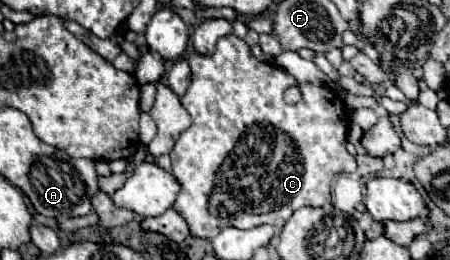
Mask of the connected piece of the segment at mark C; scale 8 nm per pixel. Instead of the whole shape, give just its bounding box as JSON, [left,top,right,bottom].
[170,34,356,238]

